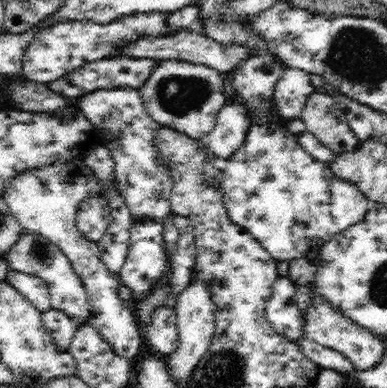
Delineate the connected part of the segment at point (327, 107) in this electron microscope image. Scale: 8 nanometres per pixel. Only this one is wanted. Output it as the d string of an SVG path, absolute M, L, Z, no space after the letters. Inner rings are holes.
M313 91L302 110L300 119L305 123L307 132L315 135L336 155L355 153L361 140L353 134L345 113L339 108L337 101L325 92Z

